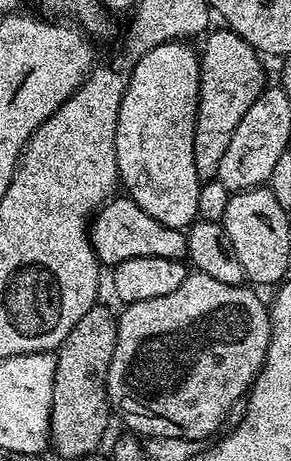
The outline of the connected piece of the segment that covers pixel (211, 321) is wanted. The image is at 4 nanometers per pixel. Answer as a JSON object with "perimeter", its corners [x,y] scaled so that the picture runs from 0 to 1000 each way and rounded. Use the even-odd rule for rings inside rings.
{"perimeter":[[[653,592],[625,610],[625,618],[612,618],[612,627],[598,627],[598,636],[570,636],[570,644],[515,644],[515,653],[436,659],[423,668],[426,677],[409,677],[399,755],[371,803],[371,870],[381,889],[395,898],[402,892],[426,907],[430,922],[447,933],[471,935],[471,939],[454,939],[481,948],[625,948],[629,952],[698,957],[711,944],[739,946],[759,933],[759,928],[753,931],[756,915],[794,896],[797,881],[811,872],[821,876],[849,859],[866,829],[880,824],[893,794],[907,790],[935,729],[935,685],[924,668],[914,664],[911,651],[904,657],[863,627],[869,629],[852,618],[777,616],[742,610],[729,599]]]}

